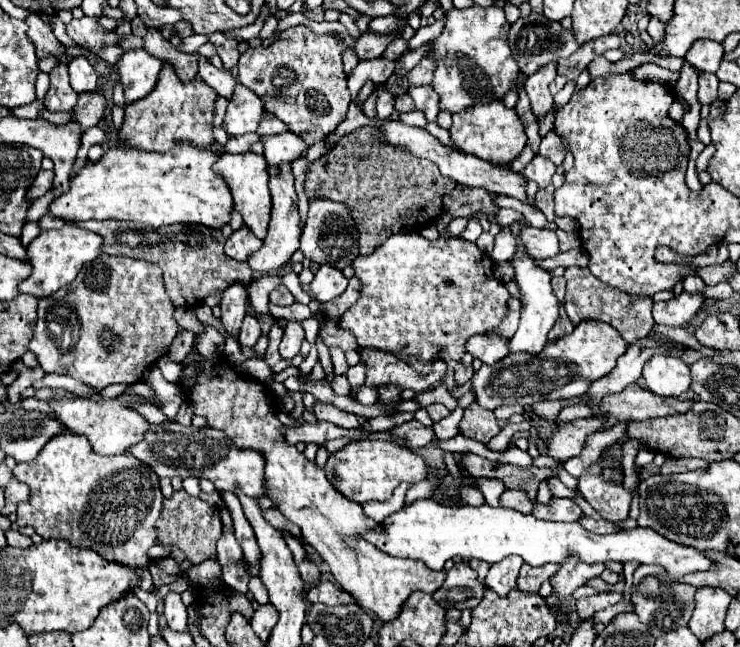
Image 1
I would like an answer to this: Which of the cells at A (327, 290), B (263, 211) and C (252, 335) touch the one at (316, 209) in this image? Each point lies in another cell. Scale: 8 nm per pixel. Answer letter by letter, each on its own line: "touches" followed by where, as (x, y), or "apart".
A: touches (332, 266)
B: apart
C: apart

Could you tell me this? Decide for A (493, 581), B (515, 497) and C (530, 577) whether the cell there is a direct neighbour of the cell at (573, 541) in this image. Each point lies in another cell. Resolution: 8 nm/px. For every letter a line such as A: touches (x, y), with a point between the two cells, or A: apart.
A: touches (497, 561)
B: touches (515, 509)
C: touches (541, 565)

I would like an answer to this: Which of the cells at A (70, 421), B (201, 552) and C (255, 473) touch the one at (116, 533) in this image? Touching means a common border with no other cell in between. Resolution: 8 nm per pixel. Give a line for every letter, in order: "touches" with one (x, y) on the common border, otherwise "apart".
A: touches (91, 446)
B: touches (156, 519)
C: touches (137, 459)

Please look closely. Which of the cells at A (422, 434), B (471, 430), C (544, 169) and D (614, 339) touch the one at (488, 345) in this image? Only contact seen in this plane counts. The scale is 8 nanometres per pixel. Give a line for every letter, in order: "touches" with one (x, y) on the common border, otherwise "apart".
A: apart
B: apart
C: apart
D: touches (495, 362)

